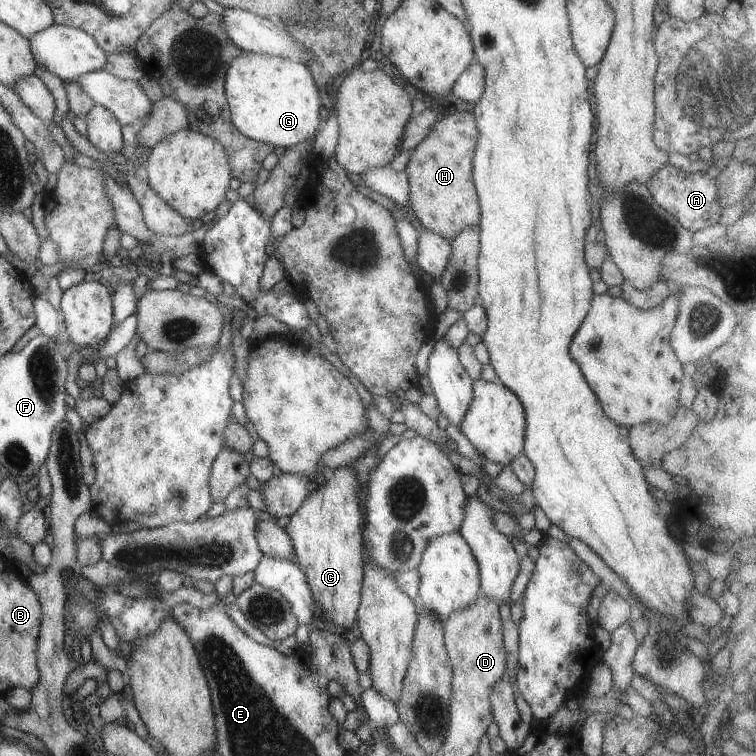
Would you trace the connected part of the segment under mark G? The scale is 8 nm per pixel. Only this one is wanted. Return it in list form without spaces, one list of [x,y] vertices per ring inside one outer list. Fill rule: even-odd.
[[[251,51],[233,59],[225,76],[225,98],[235,128],[247,138],[284,150],[317,136],[326,114],[319,89],[303,63]]]

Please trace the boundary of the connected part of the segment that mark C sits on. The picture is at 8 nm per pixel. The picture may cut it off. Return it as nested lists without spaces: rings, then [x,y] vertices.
[[[351,464],[332,471],[298,511],[283,522],[293,545],[295,560],[305,573],[315,603],[315,614],[347,631],[357,622],[363,582],[363,516],[359,510],[362,491],[358,491],[358,487]]]

